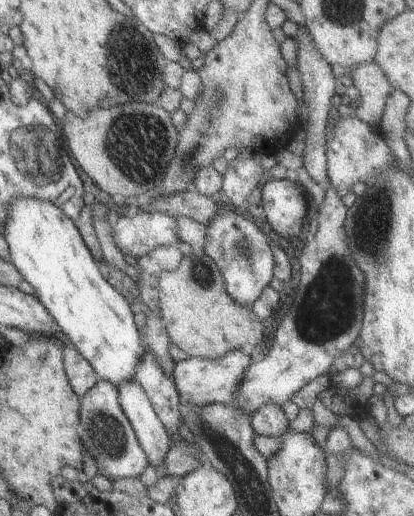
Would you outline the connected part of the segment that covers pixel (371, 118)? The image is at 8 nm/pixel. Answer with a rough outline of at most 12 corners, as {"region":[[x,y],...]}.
{"region":[[374,62],[344,71],[361,94],[352,116],[376,125],[394,88]]}

